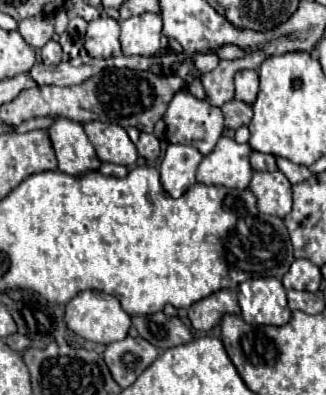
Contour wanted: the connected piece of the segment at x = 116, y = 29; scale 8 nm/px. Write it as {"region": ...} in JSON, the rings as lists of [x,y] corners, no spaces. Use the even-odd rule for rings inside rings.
{"region":[[[112,16],[96,18],[96,20],[88,22],[88,32],[86,32],[84,48],[94,58],[120,54],[118,34],[120,34],[120,24],[118,24],[116,18],[112,18]]]}

